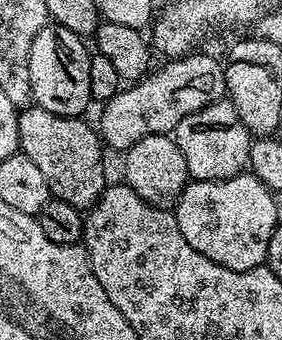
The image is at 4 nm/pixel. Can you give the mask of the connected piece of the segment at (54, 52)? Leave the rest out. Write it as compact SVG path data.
M49 24L34 36L34 44L30 44L30 88L32 89L32 101L46 112L54 112L58 116L70 116L79 118L85 112L84 109L92 102L90 92L90 50L84 47L83 37L80 34L70 32L64 26Z

